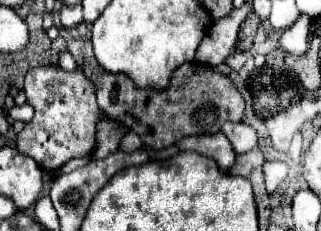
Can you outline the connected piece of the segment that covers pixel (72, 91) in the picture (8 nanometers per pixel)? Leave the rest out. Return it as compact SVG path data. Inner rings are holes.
M38 66L28 70L24 92L34 106L34 118L16 138L16 148L32 156L42 170L58 170L72 158L88 158L96 146L96 116L102 114L96 104L96 88L82 70L66 72L60 66Z

